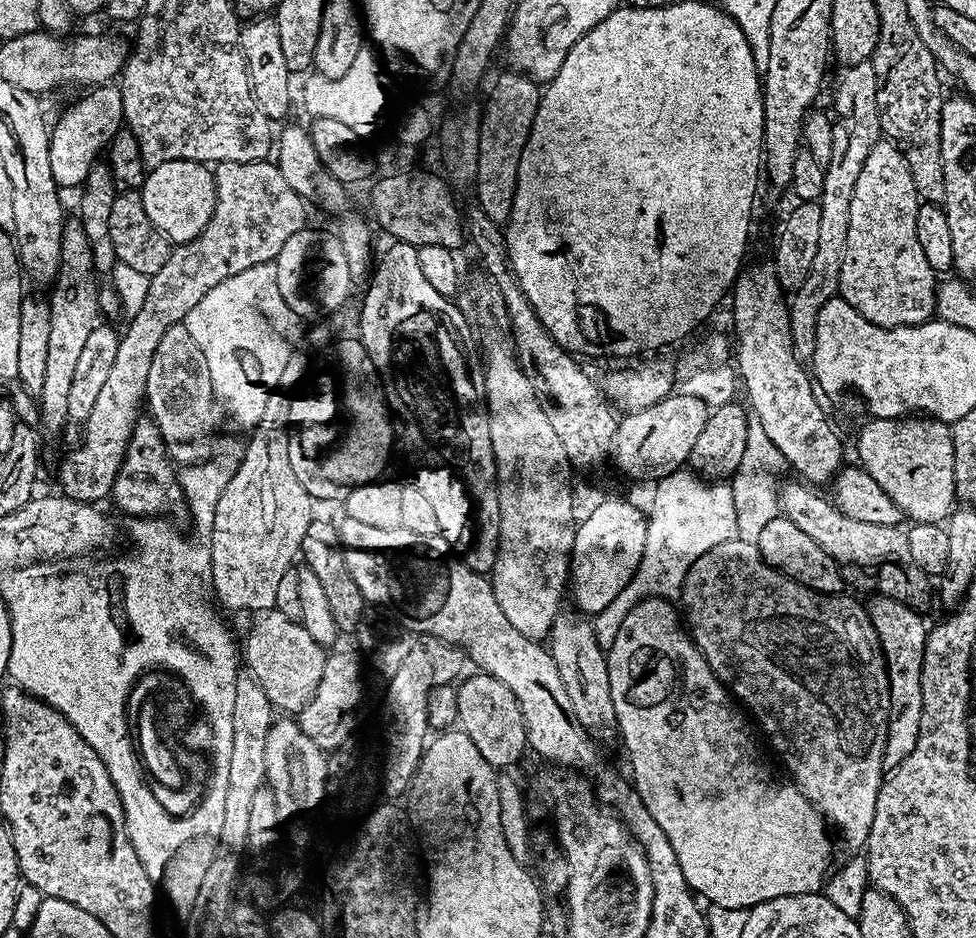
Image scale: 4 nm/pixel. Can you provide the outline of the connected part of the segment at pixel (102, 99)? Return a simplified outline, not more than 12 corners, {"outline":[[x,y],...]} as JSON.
{"outline":[[115,83],[92,86],[53,123],[50,172],[78,188],[125,127]]}

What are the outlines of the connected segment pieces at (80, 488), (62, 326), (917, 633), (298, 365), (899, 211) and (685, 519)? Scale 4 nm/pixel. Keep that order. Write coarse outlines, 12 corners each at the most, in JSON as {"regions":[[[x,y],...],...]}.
{"regions":[[[271,159],[219,161],[210,222],[175,245],[60,464],[111,497],[162,334],[273,263],[309,205]],[[65,219],[48,300],[38,416],[69,423],[74,369],[101,319],[98,273],[79,219]],[[890,596],[867,605],[890,706],[884,766],[918,743],[930,628]],[[292,349],[214,510],[210,588],[275,609],[314,497],[290,466]],[[906,158],[855,183],[839,288],[880,327],[923,324],[938,276]],[[655,483],[632,588],[672,600],[689,566],[737,539],[731,485]]]}

